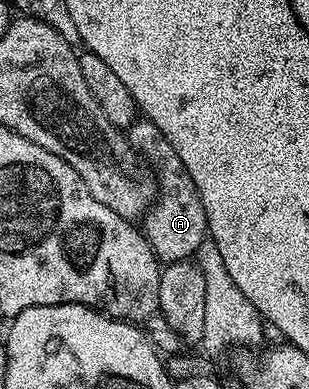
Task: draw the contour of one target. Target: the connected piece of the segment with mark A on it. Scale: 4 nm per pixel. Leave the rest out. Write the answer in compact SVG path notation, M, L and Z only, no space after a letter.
M144 117L134 119L127 128L127 138L133 150L141 156L144 166L152 171L153 178L157 180L158 196L143 216L145 240L162 264L192 260L207 240L209 226L207 213L203 213L203 201L195 189L195 181L191 181L191 173L187 173L183 161L179 161L179 153L175 153L171 141L163 137L155 121Z

